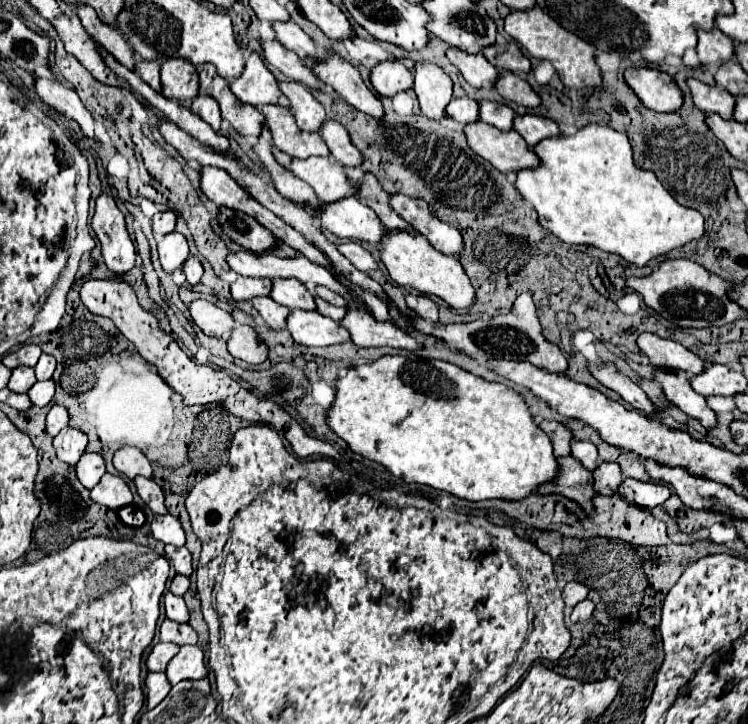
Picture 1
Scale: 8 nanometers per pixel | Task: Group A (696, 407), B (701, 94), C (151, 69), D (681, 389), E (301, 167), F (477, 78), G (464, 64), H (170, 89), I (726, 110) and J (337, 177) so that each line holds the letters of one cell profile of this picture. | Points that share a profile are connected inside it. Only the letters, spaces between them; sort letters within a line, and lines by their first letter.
A D
B I
C
E J
F G
H

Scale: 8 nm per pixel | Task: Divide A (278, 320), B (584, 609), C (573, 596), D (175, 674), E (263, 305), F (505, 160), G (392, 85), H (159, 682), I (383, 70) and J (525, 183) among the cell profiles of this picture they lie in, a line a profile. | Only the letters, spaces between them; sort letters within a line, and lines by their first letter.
A E
B
C
D
F
G I
H
J

